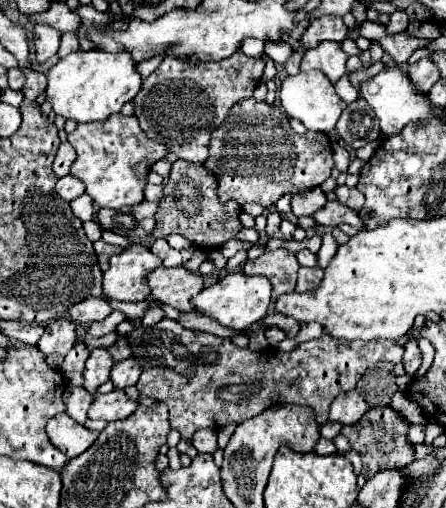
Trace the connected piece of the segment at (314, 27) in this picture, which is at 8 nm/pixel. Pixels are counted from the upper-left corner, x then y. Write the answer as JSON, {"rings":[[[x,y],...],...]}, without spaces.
{"rings":[[[322,16],[322,18],[314,18],[312,24],[308,26],[308,30],[302,34],[300,42],[306,48],[314,48],[318,42],[322,40],[336,40],[342,42],[346,38],[346,24],[342,22],[342,18],[338,16]]]}

